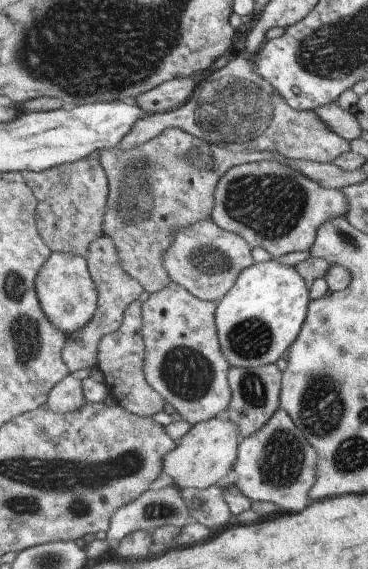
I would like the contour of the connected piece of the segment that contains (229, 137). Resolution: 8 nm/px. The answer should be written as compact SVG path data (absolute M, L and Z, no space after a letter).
M233 56L232 60L216 72L207 72L199 79L199 86L192 98L177 109L152 116L139 121L134 129L123 138L120 148L124 151L135 149L159 137L171 128L191 132L208 142L229 146L237 152L241 151L270 151L283 154L289 159L302 159L321 163L334 163L341 154L351 150L351 141L333 131L314 111L296 110L268 82L256 72L256 68L246 57Z

